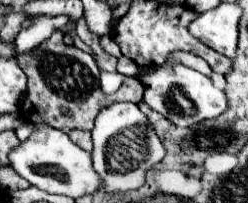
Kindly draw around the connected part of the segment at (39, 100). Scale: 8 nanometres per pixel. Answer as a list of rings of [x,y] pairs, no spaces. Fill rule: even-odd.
[[[55,31],[47,41],[43,41],[41,45],[37,45],[31,51],[19,55],[17,63],[27,75],[27,95],[25,95],[21,115],[25,115],[25,119],[31,123],[41,121],[41,123],[57,127],[65,133],[69,133],[69,129],[91,131],[97,113],[115,101],[141,103],[141,99],[143,99],[143,85],[135,77],[133,77],[133,97],[103,95],[101,87],[99,87],[99,71],[97,71],[95,59],[75,45],[65,45],[61,31]],[[63,109],[67,109],[69,115],[65,115]]]

